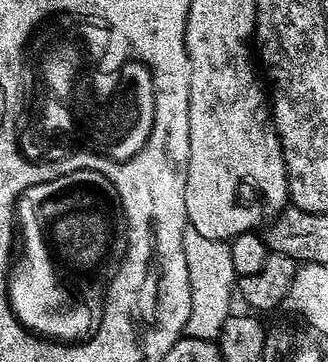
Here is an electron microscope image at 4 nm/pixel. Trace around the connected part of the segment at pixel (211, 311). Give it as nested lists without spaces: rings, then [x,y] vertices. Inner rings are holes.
[[[189,229],[184,233],[184,253],[190,281],[190,317],[182,328],[183,334],[190,339],[219,340],[222,325],[233,310],[232,295],[234,299],[234,288],[238,283],[228,243],[222,239],[202,237],[202,233]]]

